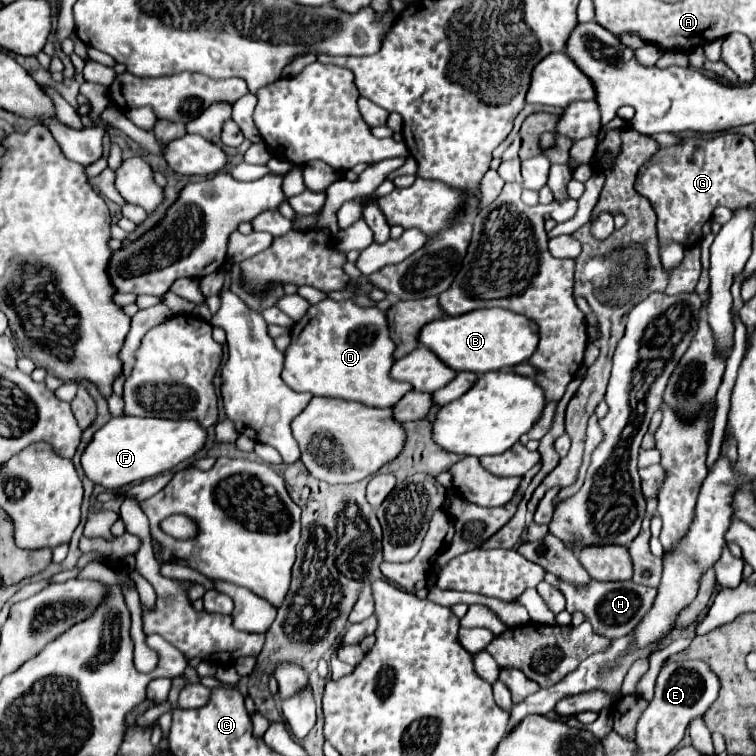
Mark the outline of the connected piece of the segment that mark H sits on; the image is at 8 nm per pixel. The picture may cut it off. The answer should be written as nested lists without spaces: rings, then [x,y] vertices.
[[[547,574],[544,580],[559,588],[567,598],[567,612],[583,612],[595,632],[607,638],[621,638],[627,636],[635,628],[635,620],[641,620],[643,614],[651,608],[651,588],[643,584],[633,584],[631,580],[625,582],[599,582],[591,580],[589,584],[575,586],[571,582],[561,582],[555,574]]]

